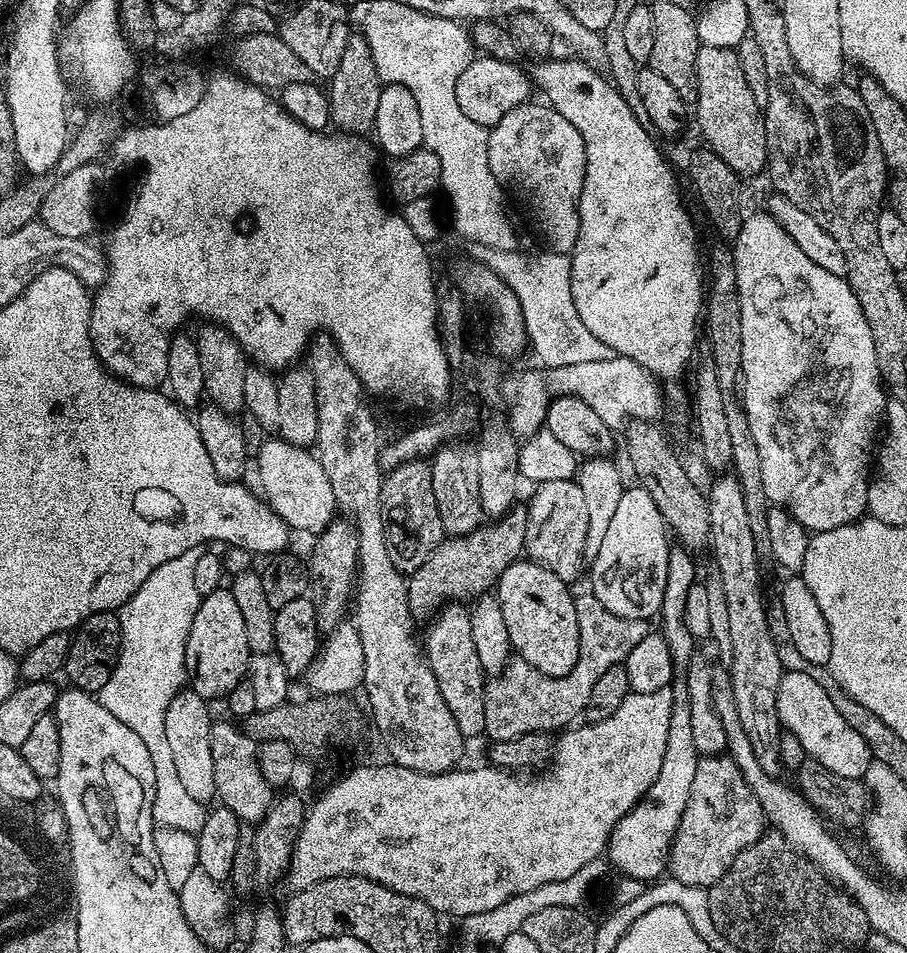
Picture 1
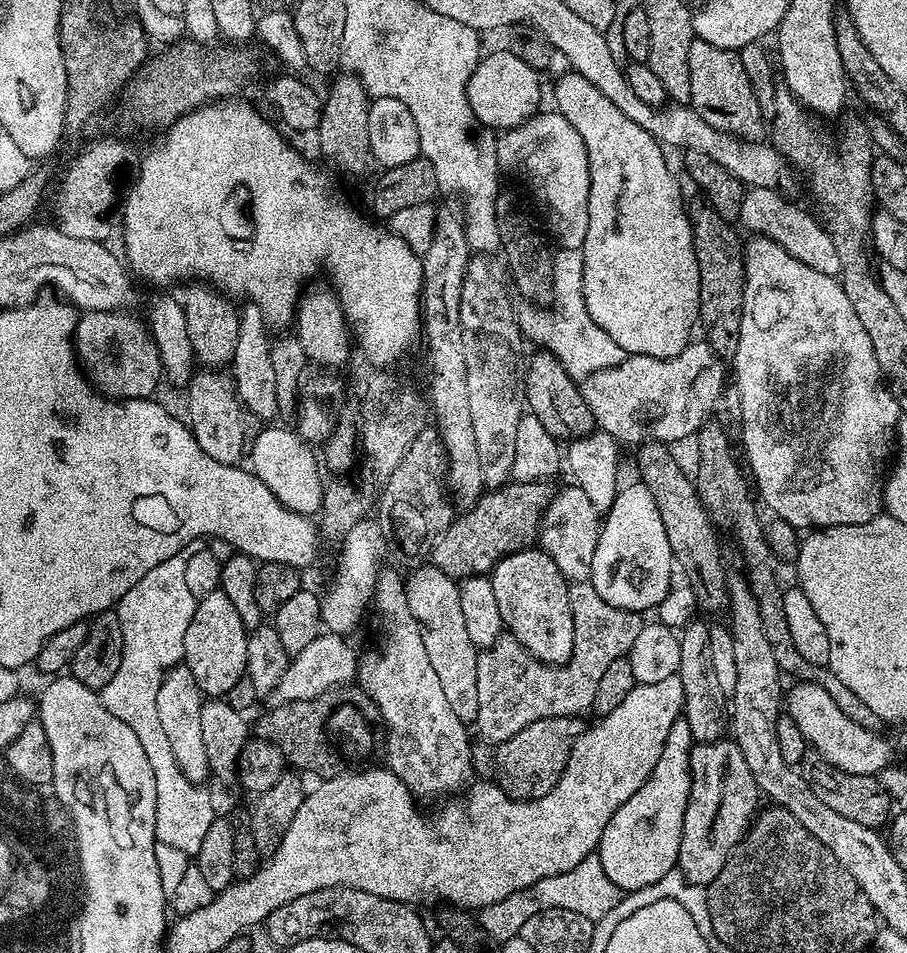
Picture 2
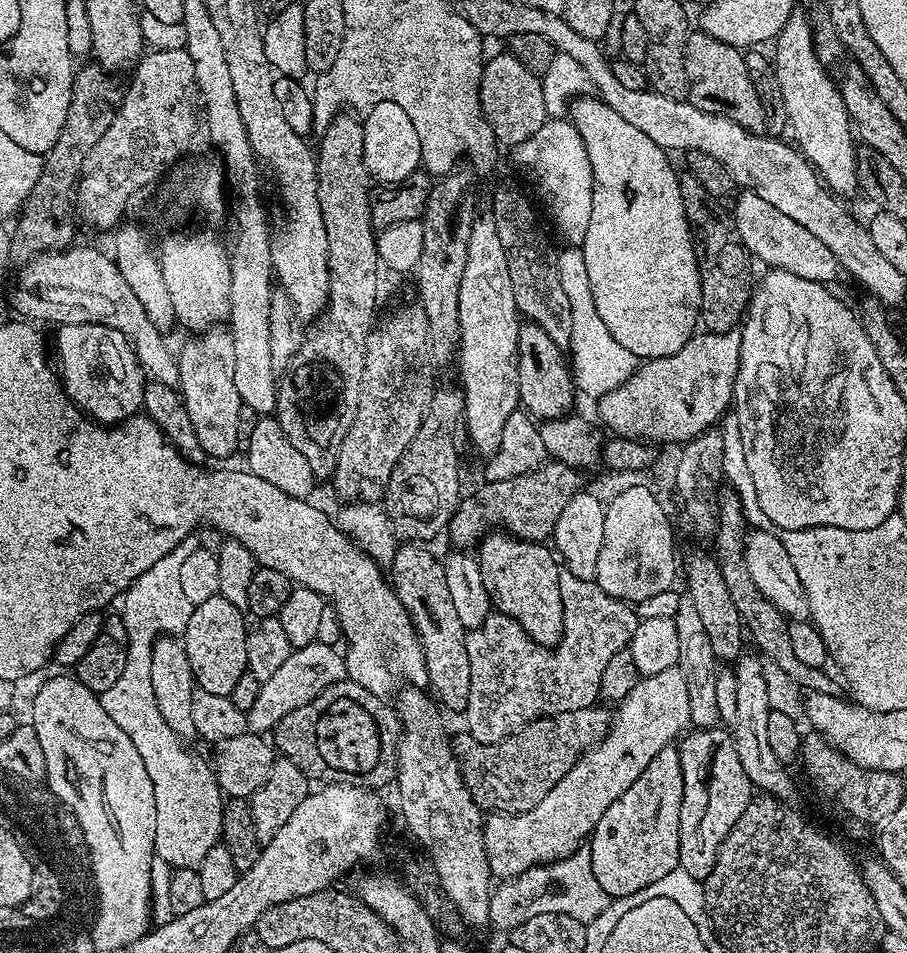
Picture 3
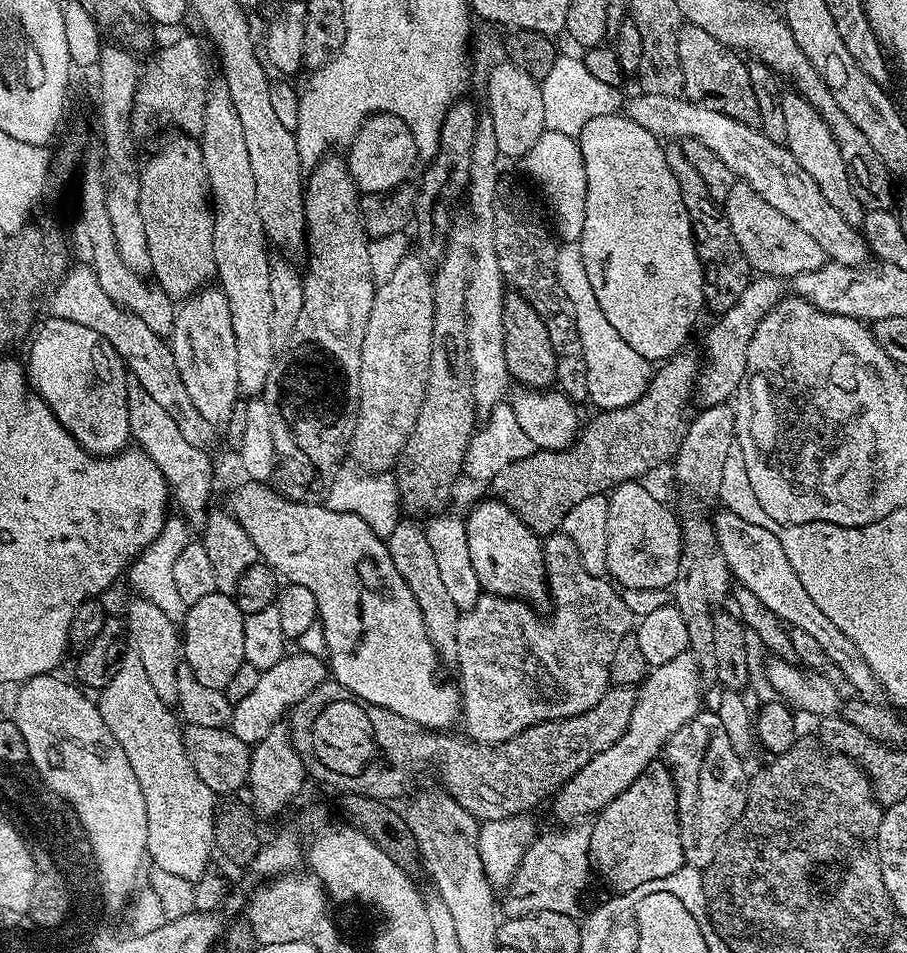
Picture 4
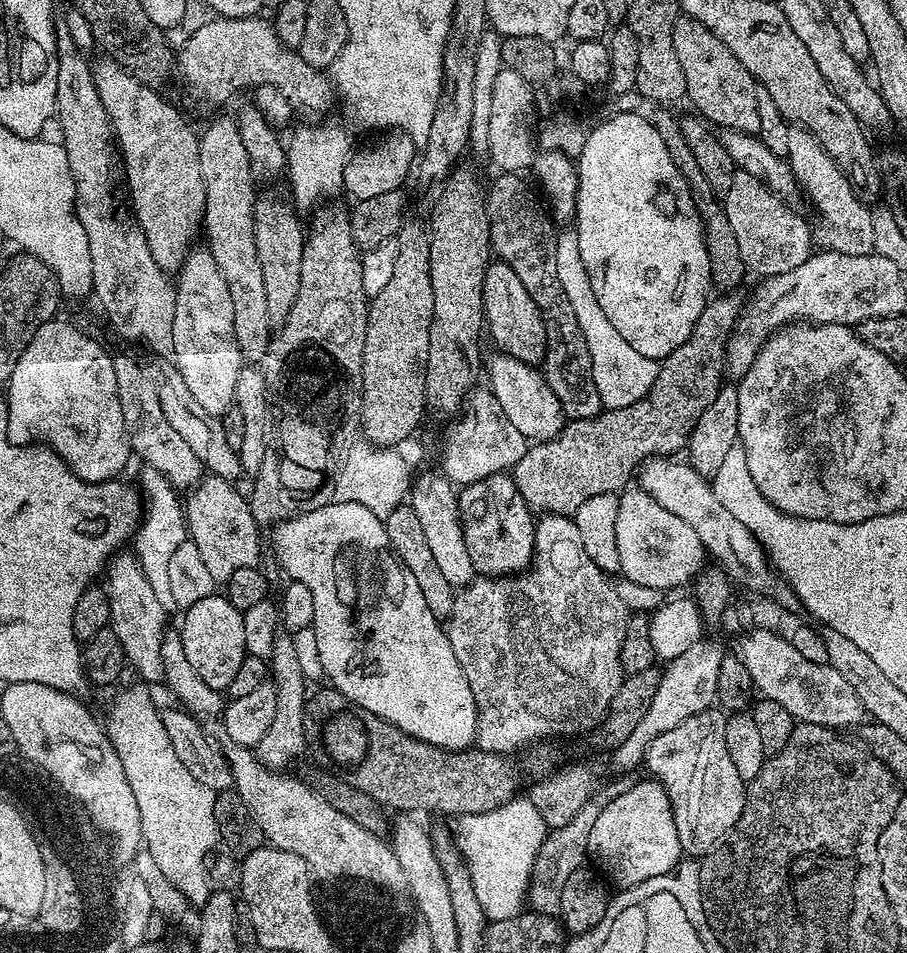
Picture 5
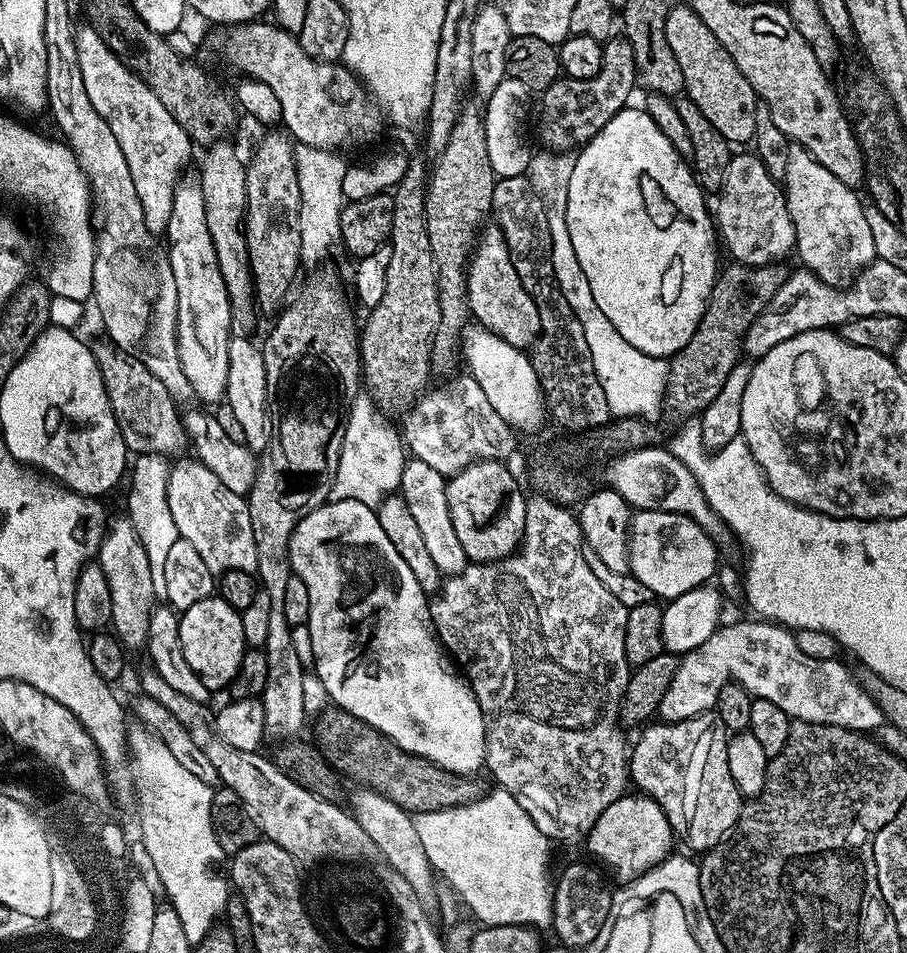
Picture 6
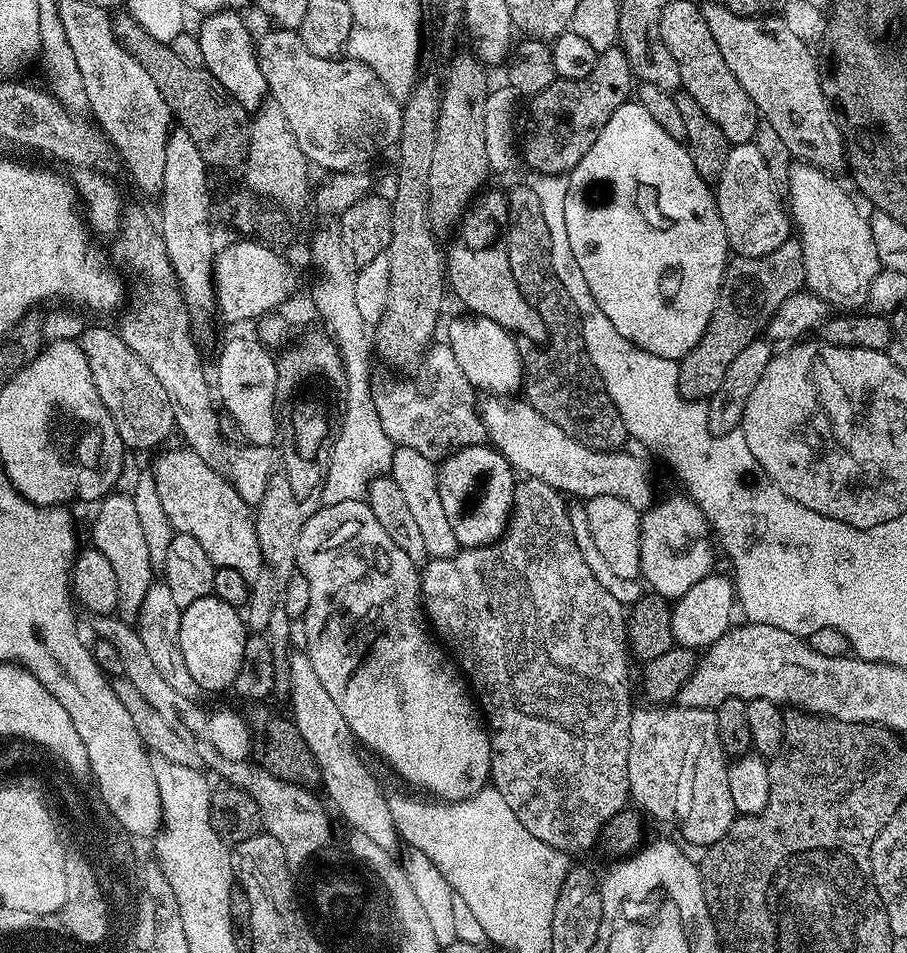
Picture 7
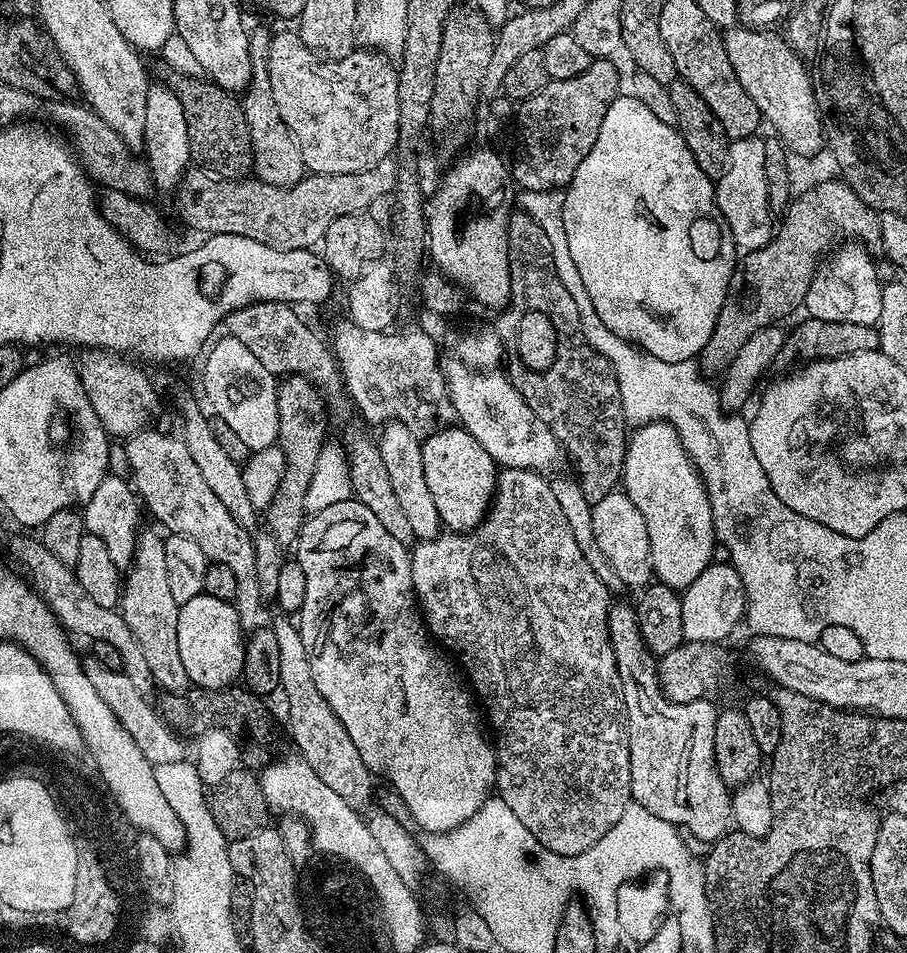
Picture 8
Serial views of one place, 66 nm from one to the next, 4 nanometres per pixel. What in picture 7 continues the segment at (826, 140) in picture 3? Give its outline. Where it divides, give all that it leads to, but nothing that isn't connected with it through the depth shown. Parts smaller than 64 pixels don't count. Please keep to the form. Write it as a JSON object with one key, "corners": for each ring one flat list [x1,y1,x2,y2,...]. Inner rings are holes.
{"corners":[[803,162,793,163,790,170,786,204,795,231,800,231,804,282,807,291,833,309,860,310,869,303,874,278,882,271,878,246,870,234,869,217,856,209,843,186,828,176,827,171]]}

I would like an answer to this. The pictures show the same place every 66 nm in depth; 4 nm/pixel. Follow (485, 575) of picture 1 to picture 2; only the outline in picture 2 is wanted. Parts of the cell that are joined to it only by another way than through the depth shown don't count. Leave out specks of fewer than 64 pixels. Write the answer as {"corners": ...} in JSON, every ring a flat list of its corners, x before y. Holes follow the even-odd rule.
{"corners":[[540,481,509,482,502,488,485,491,473,508,461,511,452,521,436,545,431,550,430,559,435,567,441,568,445,574,453,578,463,578,473,574,488,574,504,556,521,552,523,548,533,547,540,538,540,523,544,511,552,501,554,488,552,484]]}

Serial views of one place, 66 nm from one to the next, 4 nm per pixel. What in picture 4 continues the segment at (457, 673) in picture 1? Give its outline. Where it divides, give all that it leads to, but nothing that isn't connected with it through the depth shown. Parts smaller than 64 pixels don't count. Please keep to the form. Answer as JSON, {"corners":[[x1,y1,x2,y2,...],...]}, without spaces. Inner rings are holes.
{"corners":[[399,522,386,543,394,558,394,566,398,566,398,574,406,578,406,584,410,586,414,598,418,598,418,608,422,610,426,630,430,634,432,645,436,647,437,657,441,661,455,661,458,654,458,622,462,610,454,606,450,593,446,590,446,582,442,582,438,562,434,559,434,550,430,550,430,542,426,538,424,528,421,525]]}

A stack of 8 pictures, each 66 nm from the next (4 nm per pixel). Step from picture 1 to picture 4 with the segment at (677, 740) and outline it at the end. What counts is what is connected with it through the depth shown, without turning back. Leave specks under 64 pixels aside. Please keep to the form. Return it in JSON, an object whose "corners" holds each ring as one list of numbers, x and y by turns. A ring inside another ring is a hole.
{"corners":[[654,762,618,794,591,821,589,858,595,875,600,875,613,889,613,893,629,892,643,883,664,879,677,870,685,867,682,854,682,838,678,822,678,806,676,805,676,787,672,781,672,771,667,763]]}

